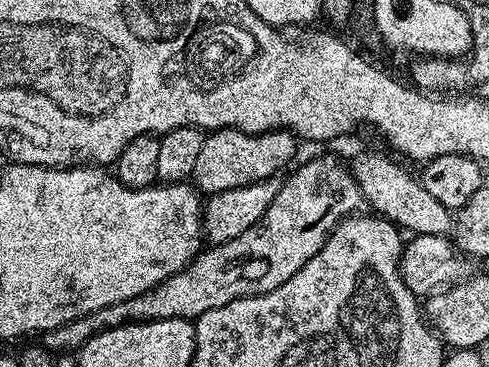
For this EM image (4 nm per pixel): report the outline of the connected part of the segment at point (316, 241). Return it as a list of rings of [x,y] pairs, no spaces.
[[[310,161],[307,165],[300,166],[290,178],[282,181],[280,191],[276,199],[272,199],[268,211],[264,211],[261,219],[252,227],[248,227],[248,231],[228,239],[228,243],[223,245],[210,245],[203,248],[198,256],[179,273],[124,303],[109,305],[100,311],[89,313],[86,317],[78,317],[58,329],[49,330],[44,337],[45,348],[51,351],[78,351],[94,334],[101,333],[104,329],[114,329],[117,325],[135,321],[163,321],[177,317],[197,319],[200,315],[208,311],[216,311],[233,301],[245,297],[259,297],[268,291],[276,291],[276,287],[288,283],[288,279],[292,279],[292,275],[296,275],[296,271],[300,271],[300,267],[304,267],[304,263],[312,259],[312,255],[316,255],[326,246],[327,239],[338,224],[345,218],[357,214],[361,210],[358,208],[363,208],[363,205],[362,188],[354,180],[353,172],[347,166],[345,169],[334,161]]]

